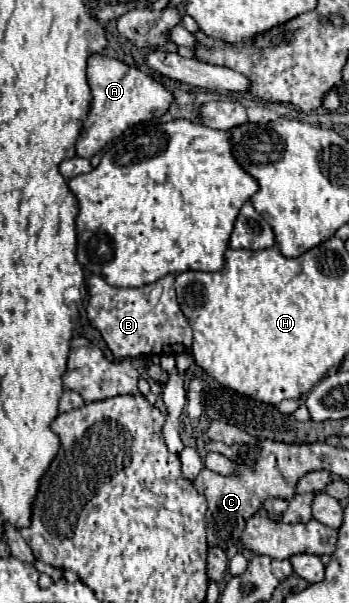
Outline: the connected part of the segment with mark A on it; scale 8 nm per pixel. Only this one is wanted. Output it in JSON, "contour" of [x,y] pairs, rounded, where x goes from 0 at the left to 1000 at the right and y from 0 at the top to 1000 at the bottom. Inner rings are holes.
{"contour":[[[261,91],[249,104],[249,131],[261,144],[261,181],[238,204],[238,217],[221,231],[221,257],[266,260],[284,254],[312,234],[341,227],[364,211],[433,201],[438,194],[461,194],[479,187],[490,171],[501,167],[496,154],[479,151],[461,138],[450,138],[433,124],[375,111],[341,98],[318,98],[301,91]]]}

